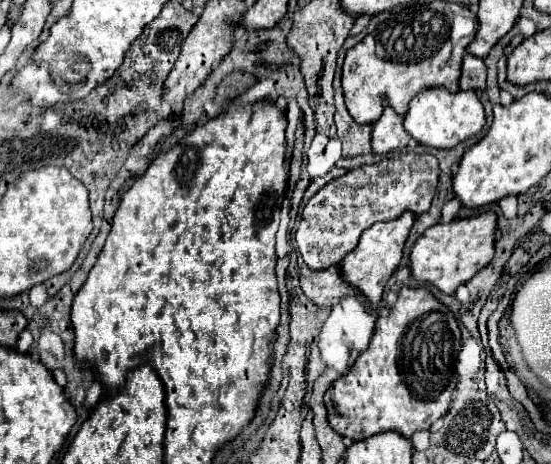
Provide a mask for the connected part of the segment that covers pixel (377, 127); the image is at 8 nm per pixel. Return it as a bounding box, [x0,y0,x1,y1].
[372,107,410,155]

